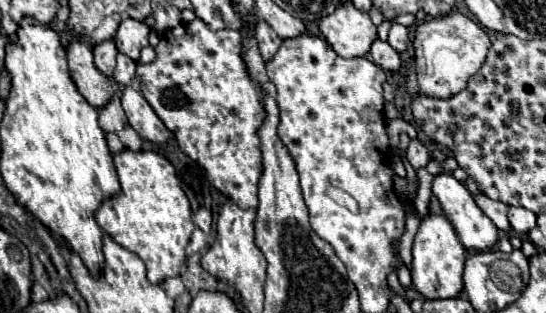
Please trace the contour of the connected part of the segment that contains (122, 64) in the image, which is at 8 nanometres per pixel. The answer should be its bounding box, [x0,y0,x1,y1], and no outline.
[114,55,136,85]

